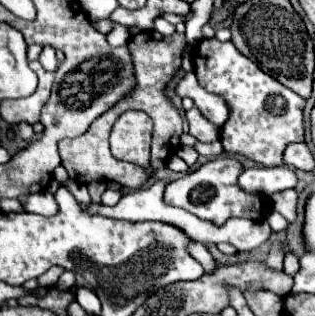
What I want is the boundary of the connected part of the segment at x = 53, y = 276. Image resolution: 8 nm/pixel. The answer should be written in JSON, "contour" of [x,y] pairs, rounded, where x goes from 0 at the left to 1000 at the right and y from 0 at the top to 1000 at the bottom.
{"contour":[[[168,842],[149,861],[121,877],[121,889],[137,908],[168,905],[187,883],[187,873],[203,861],[190,842]]]}

